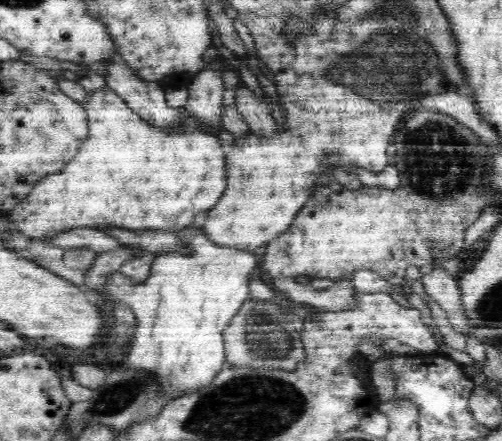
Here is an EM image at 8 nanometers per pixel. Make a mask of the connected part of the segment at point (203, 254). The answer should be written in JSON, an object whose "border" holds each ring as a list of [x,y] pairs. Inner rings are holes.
{"border":[[[199,220],[187,227],[193,230],[193,239],[187,251],[163,251],[155,253],[151,273],[142,283],[127,280],[115,271],[103,285],[103,298],[129,306],[136,317],[134,338],[127,355],[128,369],[144,371],[158,379],[158,389],[168,399],[185,398],[207,387],[227,365],[225,359],[224,329],[235,317],[240,307],[250,299],[249,279],[257,265],[253,251],[233,250],[215,246],[201,230]]]}

